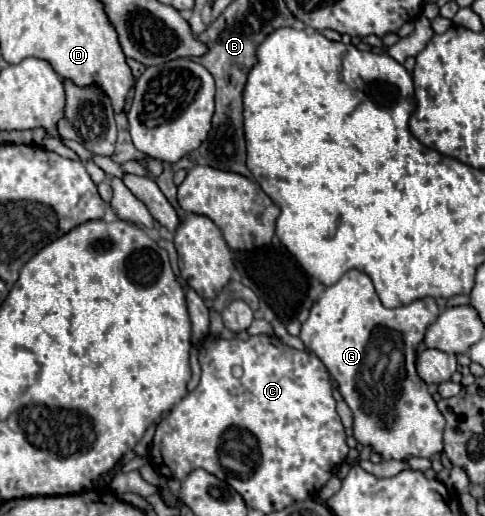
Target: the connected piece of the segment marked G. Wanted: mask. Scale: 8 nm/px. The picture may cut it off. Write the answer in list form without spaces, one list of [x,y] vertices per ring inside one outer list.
[[[360,270],[346,272],[332,286],[316,284],[314,288],[310,288],[308,296],[314,304],[310,308],[308,320],[302,324],[300,340],[324,362],[324,366],[336,380],[338,392],[352,410],[354,438],[362,446],[370,446],[372,452],[382,456],[382,460],[406,462],[408,458],[432,458],[436,454],[442,454],[444,416],[440,414],[434,398],[428,394],[428,388],[414,366],[420,342],[424,340],[428,326],[440,314],[436,302],[432,298],[422,298],[408,306],[384,308],[372,280]]]

